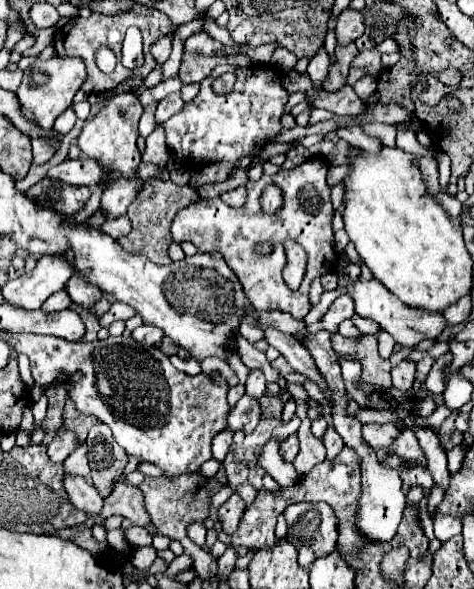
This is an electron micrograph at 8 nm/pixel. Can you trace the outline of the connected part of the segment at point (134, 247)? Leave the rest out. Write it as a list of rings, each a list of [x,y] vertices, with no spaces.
[[[147,179],[143,189],[137,193],[137,197],[133,199],[133,203],[127,209],[127,215],[133,223],[133,231],[127,237],[119,237],[117,241],[123,245],[123,249],[127,249],[129,253],[143,253],[147,259],[151,259],[153,263],[159,265],[169,265],[171,259],[167,255],[167,247],[173,243],[171,239],[171,223],[175,219],[175,215],[179,213],[179,209],[189,207],[193,203],[197,203],[201,197],[195,189],[191,187],[181,187],[177,183],[169,181],[161,181],[161,179]]]

